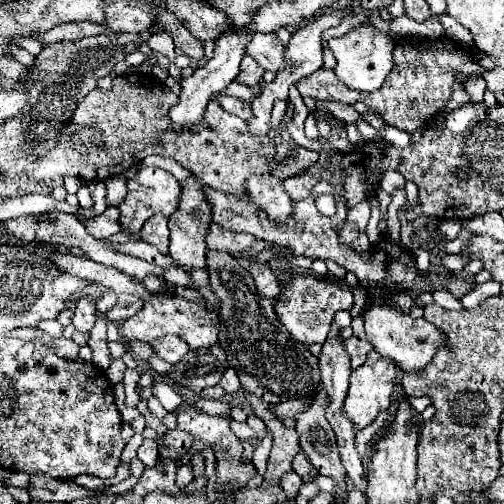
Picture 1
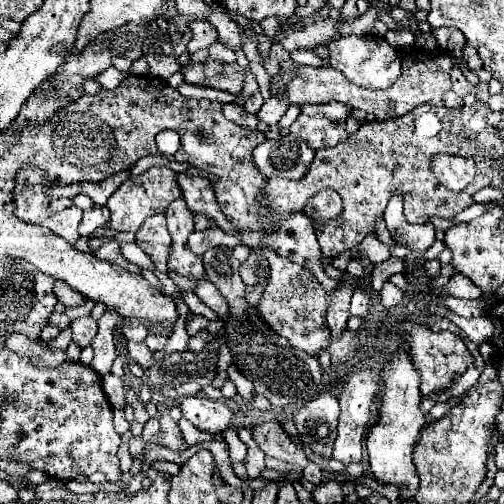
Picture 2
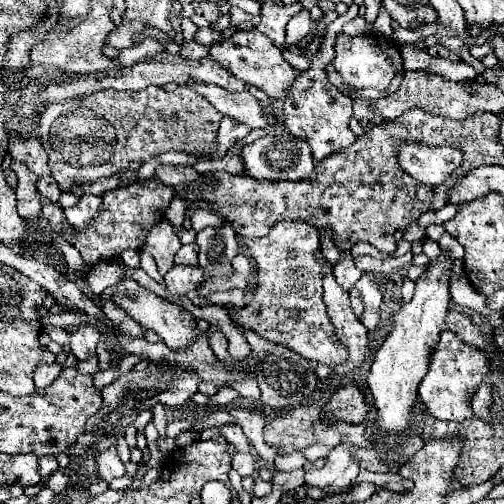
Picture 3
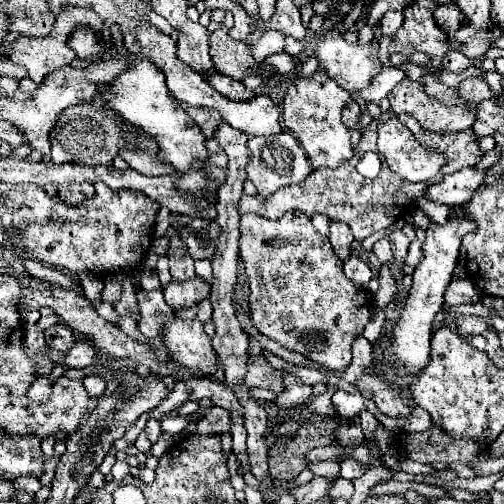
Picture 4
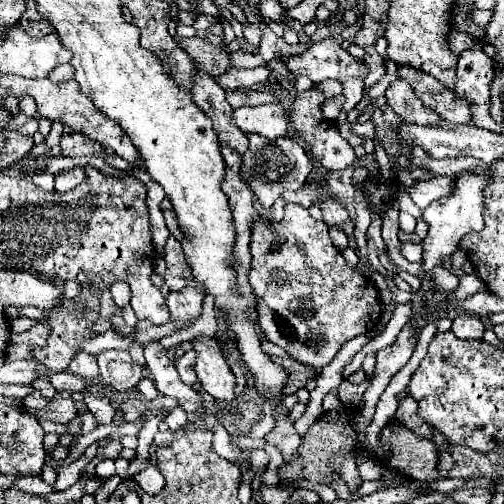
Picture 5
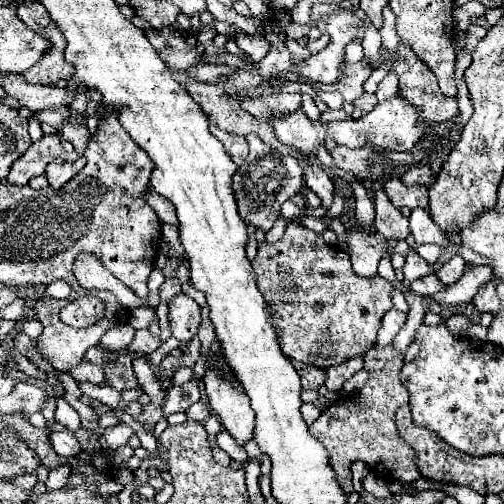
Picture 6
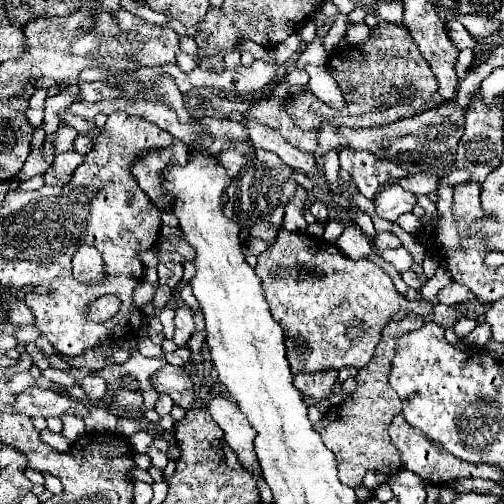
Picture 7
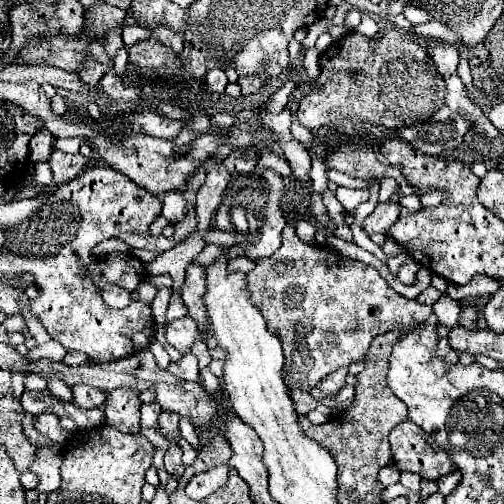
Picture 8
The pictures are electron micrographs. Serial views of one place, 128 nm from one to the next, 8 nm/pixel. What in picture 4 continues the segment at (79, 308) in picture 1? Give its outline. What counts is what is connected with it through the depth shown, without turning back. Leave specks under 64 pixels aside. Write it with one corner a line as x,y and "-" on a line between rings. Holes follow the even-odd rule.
86,338
78,340
74,344
74,348
68,352
68,356
64,358
64,366
66,368
78,368
78,370
84,370
88,368
92,362
94,362
94,346
92,342
88,342

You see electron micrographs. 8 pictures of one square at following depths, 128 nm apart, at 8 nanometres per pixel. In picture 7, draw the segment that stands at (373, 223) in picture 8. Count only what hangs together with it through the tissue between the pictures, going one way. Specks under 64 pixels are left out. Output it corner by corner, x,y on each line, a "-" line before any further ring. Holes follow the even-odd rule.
392,184
390,190
380,192
374,200
374,210
382,220
396,220
400,214
406,214
416,204
414,194
406,192
400,184

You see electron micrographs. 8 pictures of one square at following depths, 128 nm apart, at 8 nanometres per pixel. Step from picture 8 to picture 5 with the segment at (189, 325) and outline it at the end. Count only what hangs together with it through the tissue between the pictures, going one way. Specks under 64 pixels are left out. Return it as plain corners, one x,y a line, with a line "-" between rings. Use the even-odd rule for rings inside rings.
184,288
180,292
170,292
166,304
170,308
172,322
194,322
202,312
204,294
200,288

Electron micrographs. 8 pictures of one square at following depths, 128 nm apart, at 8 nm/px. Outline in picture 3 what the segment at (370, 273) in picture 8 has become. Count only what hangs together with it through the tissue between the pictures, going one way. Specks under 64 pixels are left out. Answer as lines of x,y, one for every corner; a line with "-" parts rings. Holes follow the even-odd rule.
304,220
276,222
262,238
244,238
244,254
256,264
256,290
252,300
236,314
240,324
258,336
298,352
306,360
326,366
348,360
346,346
336,338
334,324
322,300
322,264
318,262
320,234
318,228

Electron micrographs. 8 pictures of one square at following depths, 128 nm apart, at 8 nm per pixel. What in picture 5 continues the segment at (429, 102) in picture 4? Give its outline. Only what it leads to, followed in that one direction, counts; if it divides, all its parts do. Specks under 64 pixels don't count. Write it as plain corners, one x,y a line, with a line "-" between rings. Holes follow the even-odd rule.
398,78
390,84
390,88
386,90
386,100
388,100
388,106
402,120
416,122
416,124
434,124
434,122
438,124
438,122
442,122
436,116
436,112
432,112
430,108
424,108
424,104
420,104
420,100
412,92
410,84
402,78

